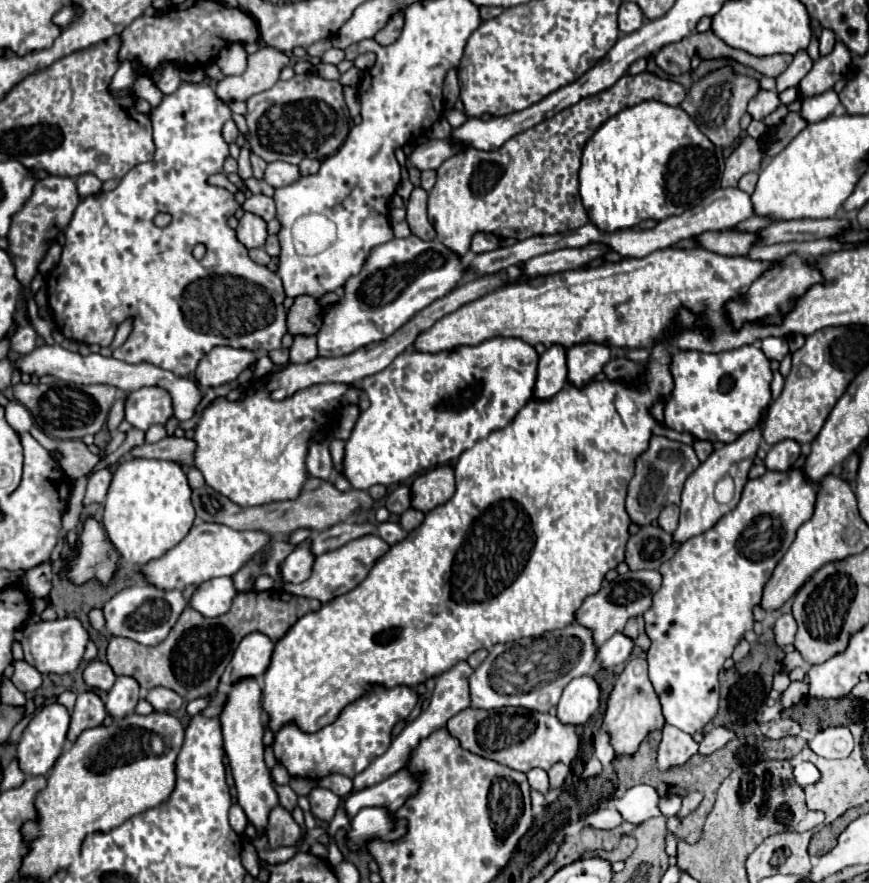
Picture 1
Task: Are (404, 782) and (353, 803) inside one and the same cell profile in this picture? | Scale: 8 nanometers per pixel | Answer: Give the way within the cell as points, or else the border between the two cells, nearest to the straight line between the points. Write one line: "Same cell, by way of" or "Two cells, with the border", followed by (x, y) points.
Same cell, by way of (397, 790), (374, 793)

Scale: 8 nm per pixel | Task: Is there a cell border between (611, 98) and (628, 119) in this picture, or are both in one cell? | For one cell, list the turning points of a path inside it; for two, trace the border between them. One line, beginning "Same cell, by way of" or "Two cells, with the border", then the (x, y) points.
Two cells, with the border (592, 137), (610, 117), (614, 117), (614, 115), (624, 111), (624, 109), (628, 109), (628, 107), (634, 107), (634, 105), (651, 100), (664, 103)

